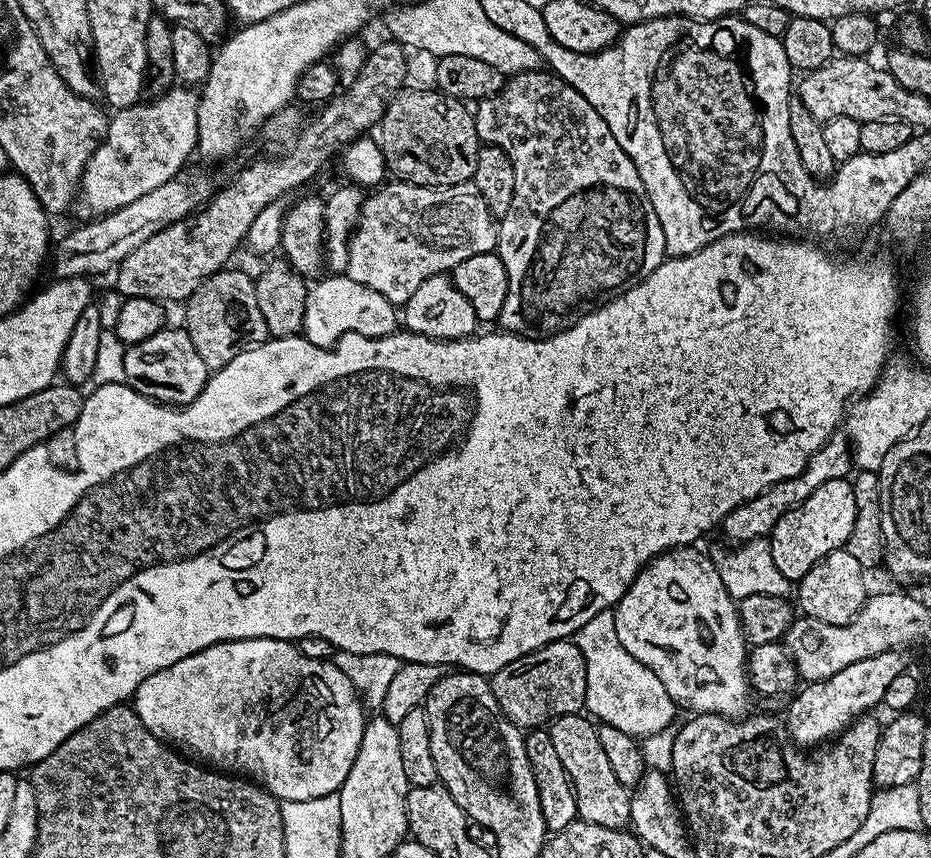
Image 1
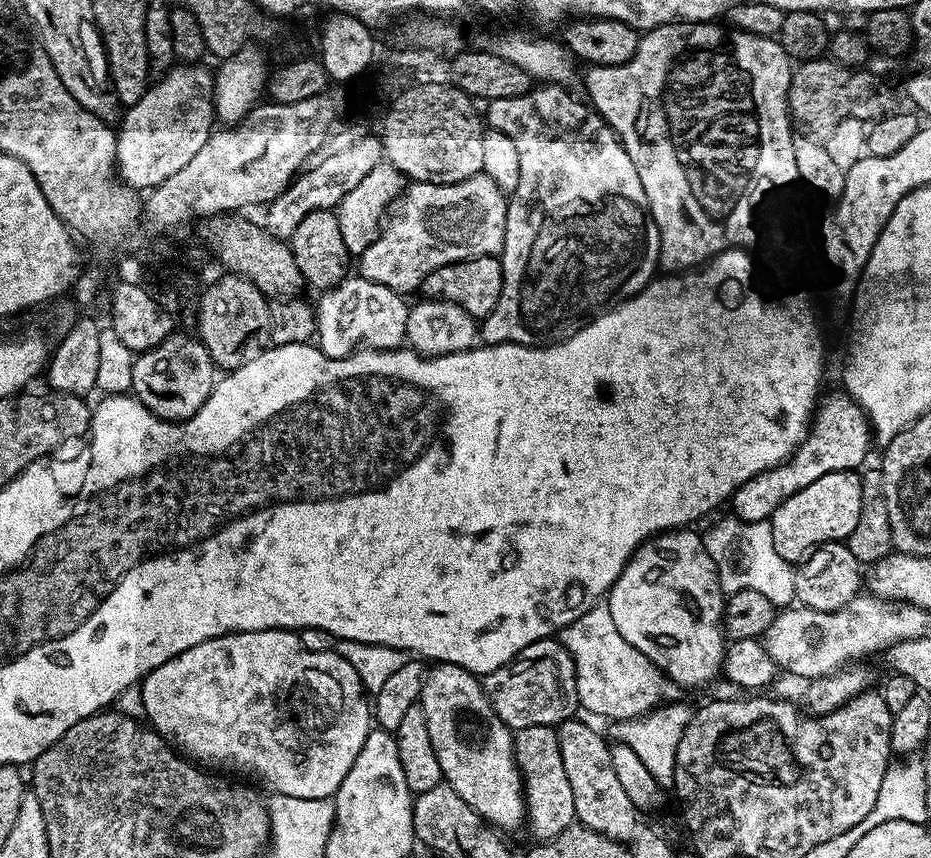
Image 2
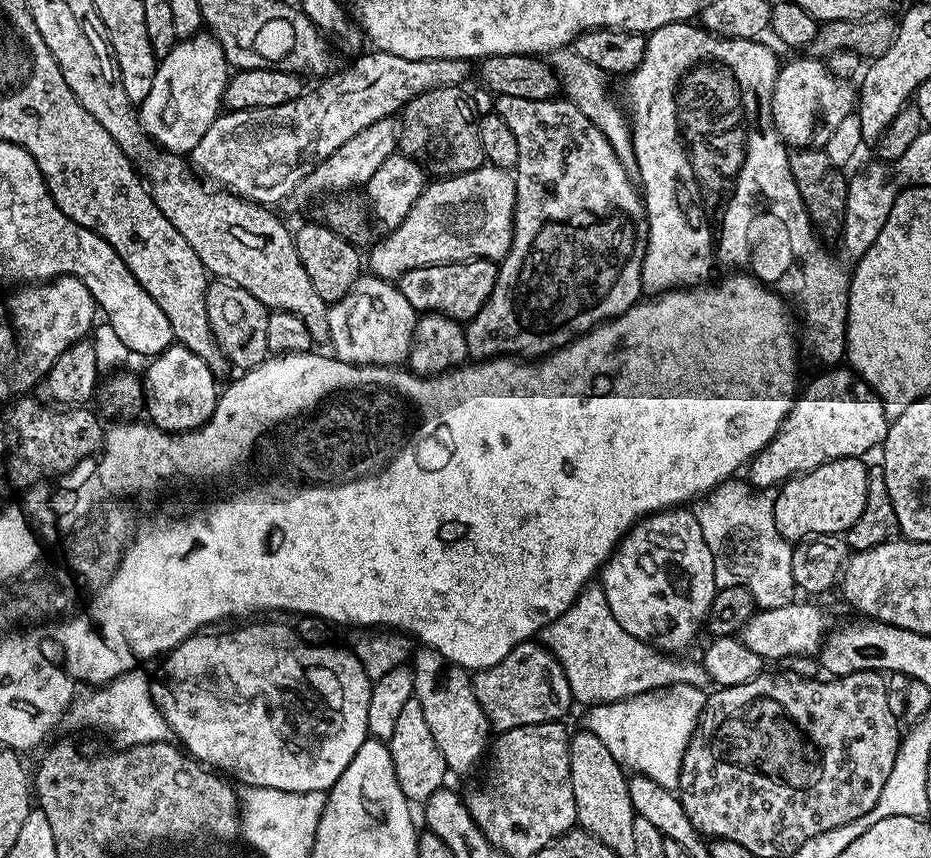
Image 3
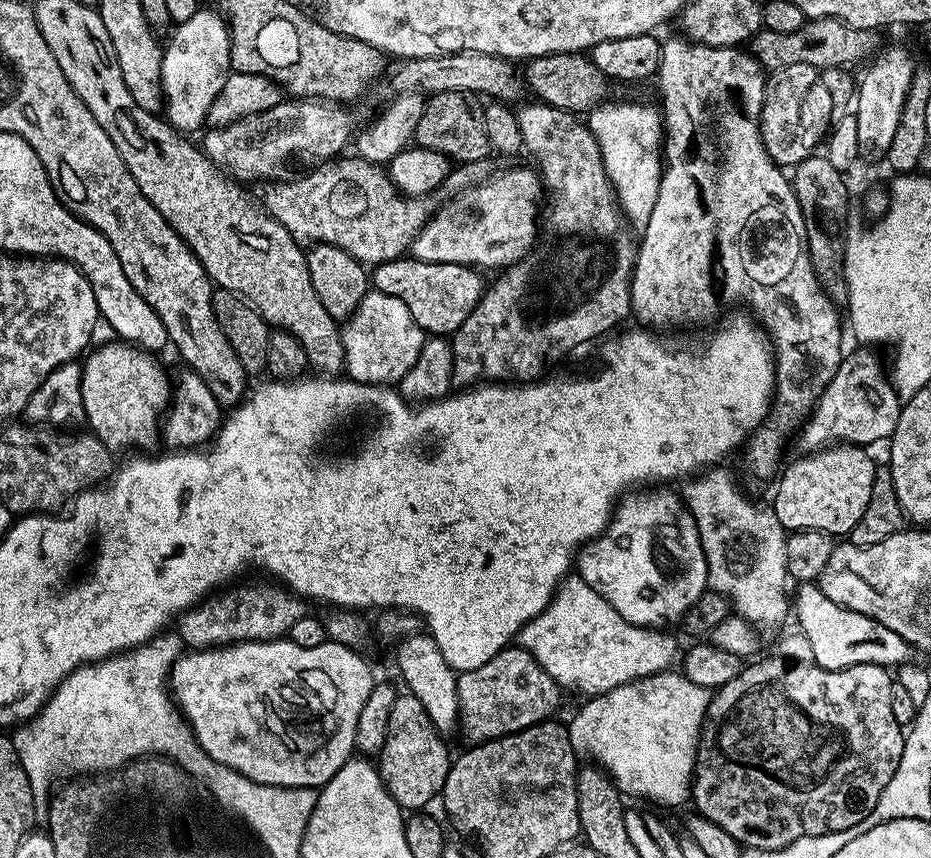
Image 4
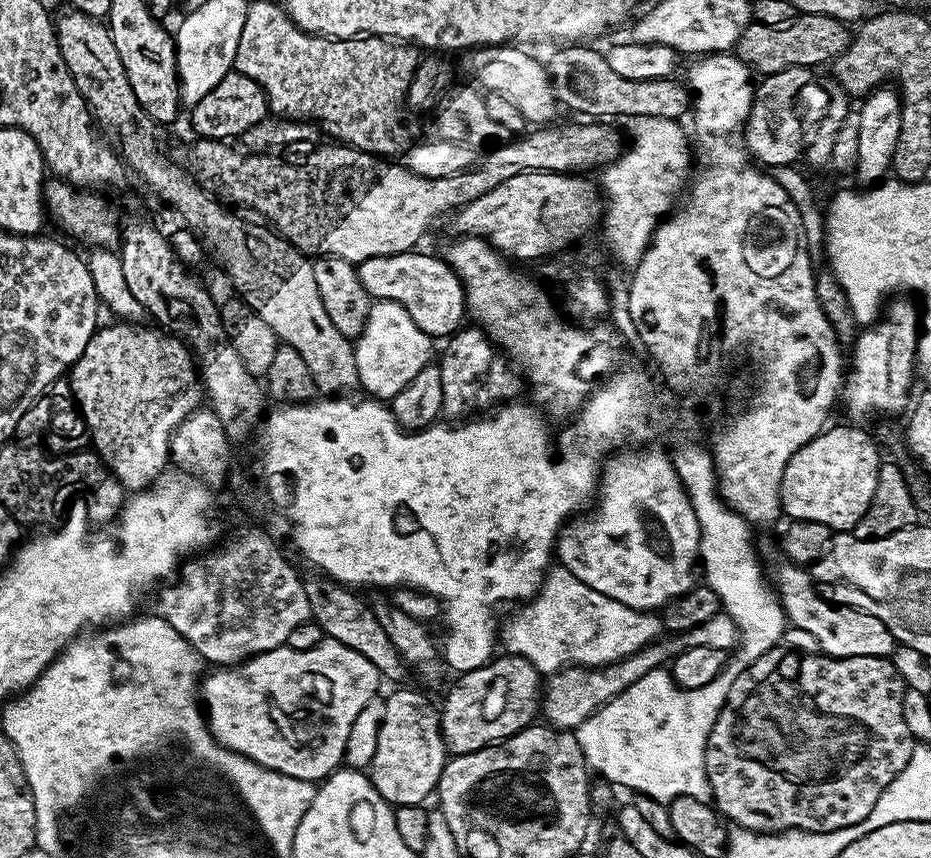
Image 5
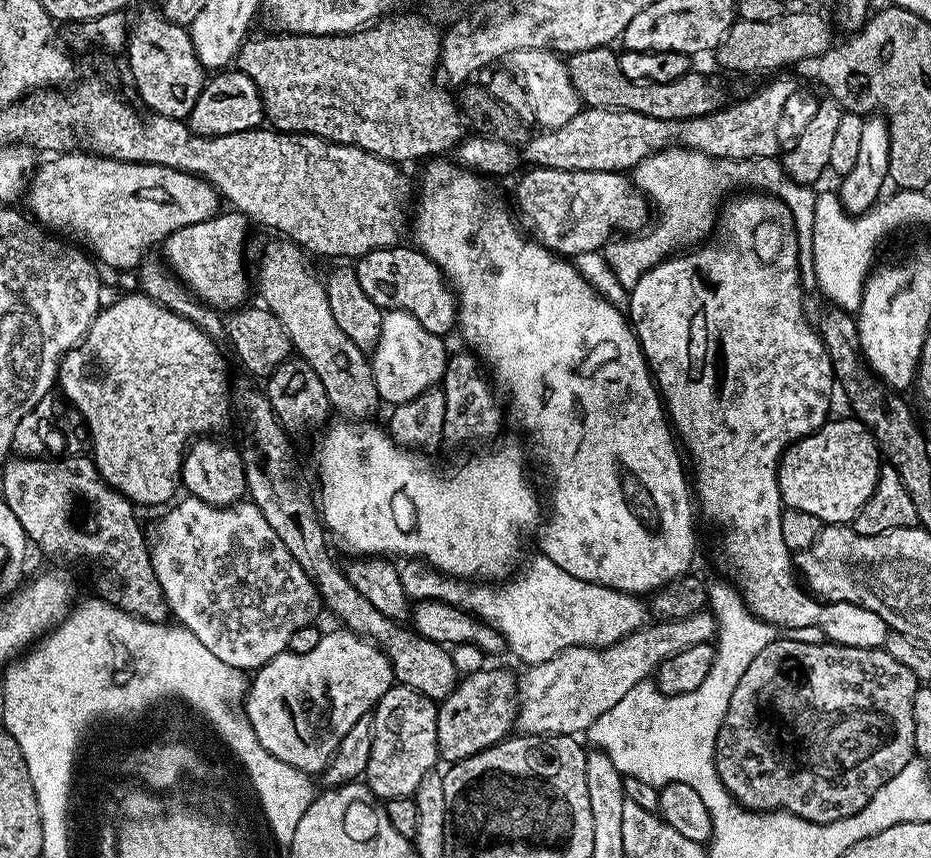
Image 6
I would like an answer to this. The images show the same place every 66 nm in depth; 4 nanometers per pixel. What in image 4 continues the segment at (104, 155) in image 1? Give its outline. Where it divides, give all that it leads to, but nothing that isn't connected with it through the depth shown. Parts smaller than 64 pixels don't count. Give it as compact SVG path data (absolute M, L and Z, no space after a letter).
M199 10L186 22L175 25L167 37L168 44L166 40L160 79L160 87L164 89L163 111L168 123L181 134L199 133L205 127L210 106L233 71L230 24L217 12Z

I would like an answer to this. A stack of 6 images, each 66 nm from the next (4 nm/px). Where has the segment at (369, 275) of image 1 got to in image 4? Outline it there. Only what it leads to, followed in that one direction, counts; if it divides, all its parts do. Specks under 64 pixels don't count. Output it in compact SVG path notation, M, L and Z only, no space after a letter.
M529 168L497 171L486 182L448 198L441 208L439 205L433 211L424 229L412 239L411 255L426 262L466 264L495 270L506 269L523 260L538 240L536 203L542 193L541 177Z

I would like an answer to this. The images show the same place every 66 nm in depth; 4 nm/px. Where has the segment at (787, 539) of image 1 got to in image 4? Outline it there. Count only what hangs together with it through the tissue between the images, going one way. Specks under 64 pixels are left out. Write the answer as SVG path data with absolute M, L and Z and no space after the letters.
M840 442L835 446L825 446L818 452L801 455L801 460L794 461L788 469L785 467L778 476L780 485L776 488L776 501L771 501L770 504L780 525L785 530L813 528L829 532L834 538L847 537L851 533L854 522L862 518L862 510L866 510L866 502L870 502L870 490L874 486L874 474L878 467L877 461L872 461L864 452L867 451L863 447Z

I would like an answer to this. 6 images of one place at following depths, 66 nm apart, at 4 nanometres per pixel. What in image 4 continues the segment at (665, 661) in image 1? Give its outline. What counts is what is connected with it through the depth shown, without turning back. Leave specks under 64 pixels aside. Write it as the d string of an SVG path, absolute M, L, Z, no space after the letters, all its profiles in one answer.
M640 490L637 496L628 494L617 503L613 514L612 521L608 523L602 535L596 537L595 540L588 541L579 549L578 555L574 560L574 568L580 579L585 580L594 590L598 590L598 594L602 594L602 598L606 598L606 602L610 602L610 606L614 606L614 610L618 610L618 614L624 620L631 624L637 624L643 628L653 630L664 630L669 626L667 624L679 625L683 621L685 614L690 610L690 606L694 606L694 602L698 602L698 598L702 598L704 592L709 591L708 587L708 567L706 566L706 554L702 550L702 542L698 534L698 526L694 522L694 518L689 514L687 506L679 495L676 496L672 492L656 492L660 490Z

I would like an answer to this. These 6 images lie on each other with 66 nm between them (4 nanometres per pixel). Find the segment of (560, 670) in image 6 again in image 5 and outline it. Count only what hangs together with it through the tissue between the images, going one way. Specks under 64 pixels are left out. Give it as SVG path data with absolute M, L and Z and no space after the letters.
M722 610L714 614L714 618L702 622L702 626L694 626L694 630L679 634L668 634L649 644L647 648L627 656L616 664L606 664L603 668L582 668L573 666L564 668L561 672L549 675L542 688L542 716L551 727L565 730L575 730L590 714L594 714L604 704L609 704L622 690L626 690L638 678L650 674L650 670L663 668L675 660L676 655L694 646L710 646L713 650L731 653L737 647L740 631L734 622Z

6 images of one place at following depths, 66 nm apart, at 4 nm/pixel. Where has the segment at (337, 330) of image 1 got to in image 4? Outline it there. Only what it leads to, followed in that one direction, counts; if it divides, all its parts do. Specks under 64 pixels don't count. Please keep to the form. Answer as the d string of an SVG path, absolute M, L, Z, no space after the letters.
M369 290L362 298L362 302L356 308L356 313L343 321L340 341L344 347L342 363L348 367L347 375L354 380L360 380L364 384L383 384L385 386L395 385L403 380L404 375L418 362L418 354L422 350L426 339L424 329L414 322L406 302L394 298L390 294L384 294L375 290Z

